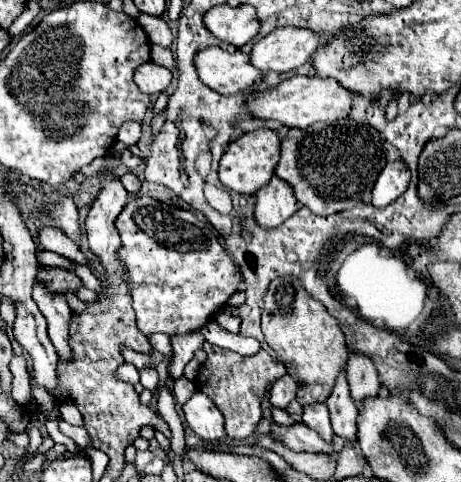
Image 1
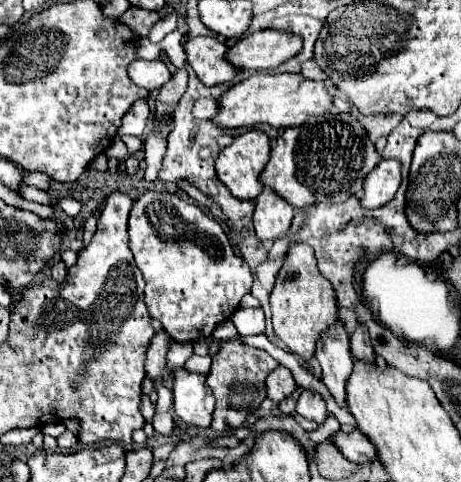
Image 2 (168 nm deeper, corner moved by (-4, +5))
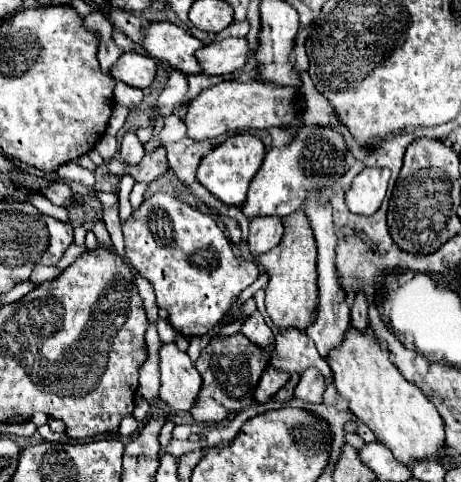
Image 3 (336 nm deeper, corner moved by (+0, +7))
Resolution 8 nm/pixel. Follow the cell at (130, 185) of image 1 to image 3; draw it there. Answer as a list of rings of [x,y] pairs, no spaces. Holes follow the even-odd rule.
[[[126,133],[122,139],[122,147],[120,147],[120,157],[124,163],[128,165],[138,165],[144,157],[144,147],[140,143],[140,139],[134,133]]]

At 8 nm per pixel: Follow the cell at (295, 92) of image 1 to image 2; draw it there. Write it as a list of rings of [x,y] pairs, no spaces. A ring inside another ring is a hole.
[[[254,73],[222,93],[222,97],[218,99],[218,113],[212,117],[212,121],[220,129],[252,129],[260,123],[266,123],[276,129],[288,129],[300,127],[308,117],[324,115],[330,105],[332,97],[324,81],[310,81],[298,73]]]

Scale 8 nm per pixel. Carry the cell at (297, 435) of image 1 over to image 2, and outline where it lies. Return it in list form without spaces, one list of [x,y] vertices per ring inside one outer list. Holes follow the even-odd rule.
[[[354,429],[350,435],[336,433],[332,441],[344,453],[344,457],[348,457],[352,463],[366,465],[378,459],[378,453],[374,451],[374,443],[370,443],[370,439],[366,439],[366,435],[362,435],[362,431],[358,429]]]

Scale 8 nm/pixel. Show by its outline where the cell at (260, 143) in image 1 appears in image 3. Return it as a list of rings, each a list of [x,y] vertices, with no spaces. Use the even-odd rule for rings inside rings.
[[[250,133],[232,135],[224,143],[220,143],[210,155],[206,155],[202,159],[202,163],[198,167],[198,181],[226,205],[244,205],[246,193],[248,193],[248,183],[260,169],[264,153],[266,153],[264,143],[258,137],[254,137]]]

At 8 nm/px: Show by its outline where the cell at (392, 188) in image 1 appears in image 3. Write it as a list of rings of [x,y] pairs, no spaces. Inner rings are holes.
[[[364,167],[352,181],[350,191],[346,193],[346,205],[356,215],[372,215],[380,209],[386,187],[390,179],[390,169],[386,167]]]

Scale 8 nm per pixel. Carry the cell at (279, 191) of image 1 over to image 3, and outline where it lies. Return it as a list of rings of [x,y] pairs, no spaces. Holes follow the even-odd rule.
[[[254,217],[250,221],[248,247],[252,253],[268,253],[282,239],[282,217]]]

